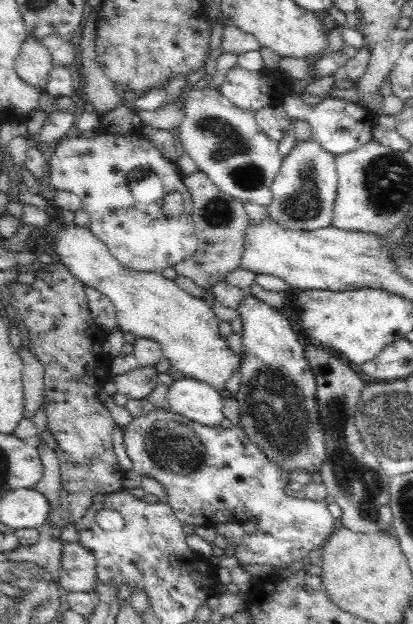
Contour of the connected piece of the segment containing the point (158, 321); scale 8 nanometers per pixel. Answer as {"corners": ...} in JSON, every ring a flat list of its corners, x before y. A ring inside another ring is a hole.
{"corners":[[60,229,56,233,56,251,70,273,80,282,98,289,110,299,116,313,117,327,122,332,133,333,134,337,151,339,160,345,163,357,168,359,171,371,178,376,188,376,199,382,206,382,219,392,224,393,226,381,241,369,244,355,234,352,228,345,226,336,220,335,219,317,210,303,188,294,176,285,175,281,161,276,160,272,140,272,123,266,113,255,110,255,106,244,86,229]]}

